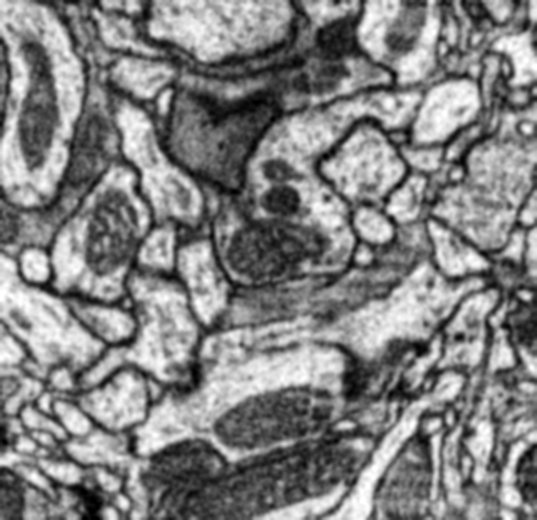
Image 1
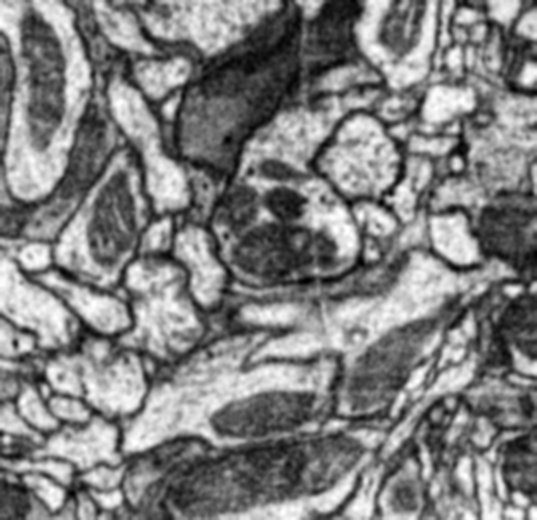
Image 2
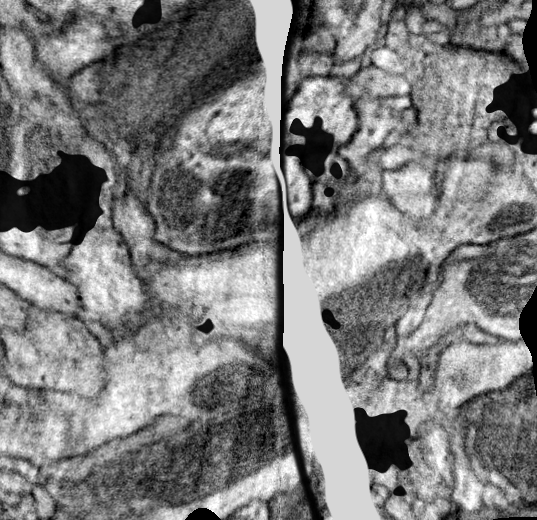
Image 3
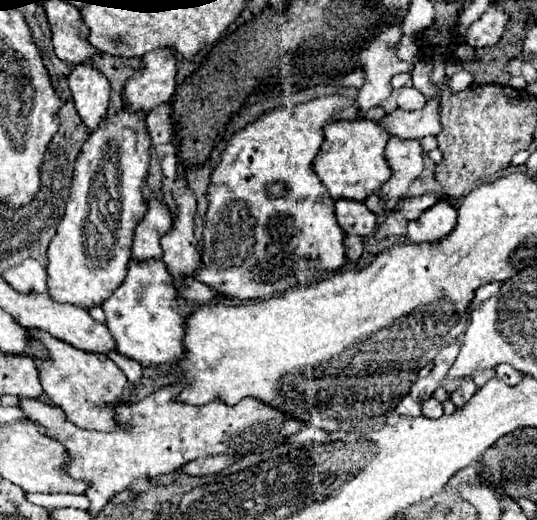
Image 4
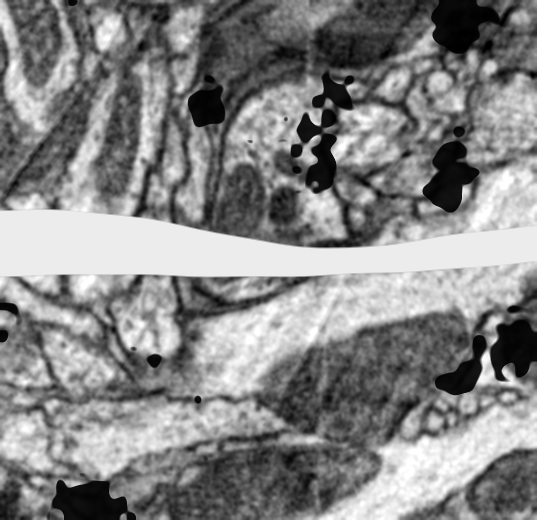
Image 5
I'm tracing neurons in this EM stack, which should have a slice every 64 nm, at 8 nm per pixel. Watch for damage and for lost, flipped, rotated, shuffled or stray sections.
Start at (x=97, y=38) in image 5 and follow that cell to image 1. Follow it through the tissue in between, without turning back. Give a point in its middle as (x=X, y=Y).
(x=173, y=194)

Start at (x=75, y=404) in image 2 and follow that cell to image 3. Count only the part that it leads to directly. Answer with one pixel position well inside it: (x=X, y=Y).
(x=2, y=388)

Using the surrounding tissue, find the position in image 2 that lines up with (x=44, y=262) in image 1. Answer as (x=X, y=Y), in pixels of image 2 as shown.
(x=46, y=261)

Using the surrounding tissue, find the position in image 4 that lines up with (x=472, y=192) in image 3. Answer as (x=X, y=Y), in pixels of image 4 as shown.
(x=491, y=225)

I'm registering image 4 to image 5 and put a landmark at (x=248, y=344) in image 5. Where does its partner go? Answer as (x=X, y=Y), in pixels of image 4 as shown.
(x=241, y=346)

